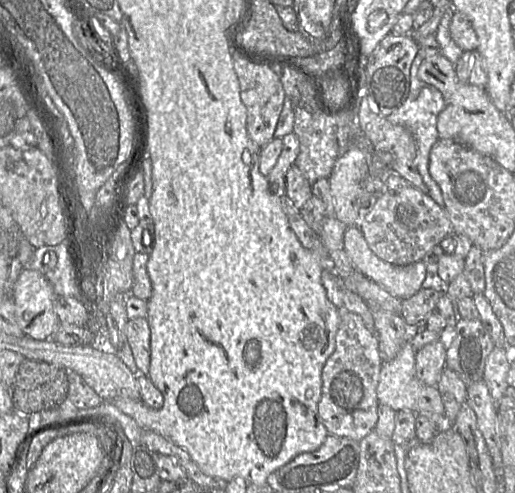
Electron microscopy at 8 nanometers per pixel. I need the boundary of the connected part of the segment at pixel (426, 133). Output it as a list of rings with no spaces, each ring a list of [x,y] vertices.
[[[419,47],[419,51],[413,60],[410,69],[410,92],[408,98],[399,109],[396,109],[392,114],[387,116],[386,119],[391,123],[405,127],[413,135],[417,146],[416,165],[427,187],[427,195],[438,205],[443,207],[444,202],[441,190],[430,176],[428,167],[431,148],[440,138],[437,130],[437,118],[439,113],[445,107],[445,101],[442,93],[438,89],[436,89],[434,86],[425,84],[419,78],[418,70],[424,59],[424,49]]]

